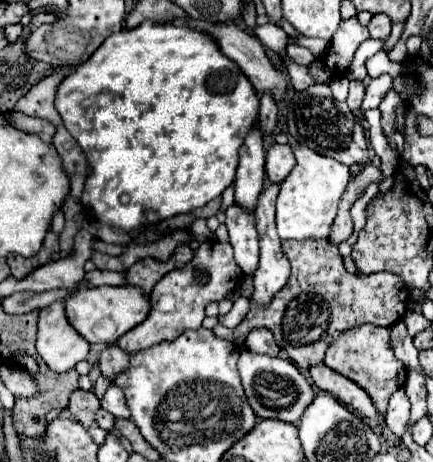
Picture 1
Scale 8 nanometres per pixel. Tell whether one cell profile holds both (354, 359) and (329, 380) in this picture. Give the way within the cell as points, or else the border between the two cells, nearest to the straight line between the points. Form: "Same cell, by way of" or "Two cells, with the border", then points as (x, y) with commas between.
Two cells, with the border (323, 363), (338, 372), (338, 374), (343, 374), (346, 378), (350, 378), (360, 388), (363, 388), (373, 400), (379, 415), (385, 417)

